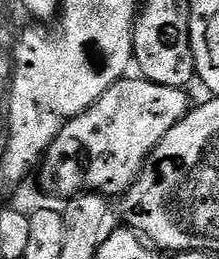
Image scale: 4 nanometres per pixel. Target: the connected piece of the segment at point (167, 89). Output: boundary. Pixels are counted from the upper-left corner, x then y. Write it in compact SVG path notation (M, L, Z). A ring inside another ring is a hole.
M139 76L118 79L94 105L71 118L58 132L38 167L41 188L48 194L57 194L61 200L85 191L105 196L127 194L154 148L162 144L162 136L181 122L189 109L187 89L154 84Z

